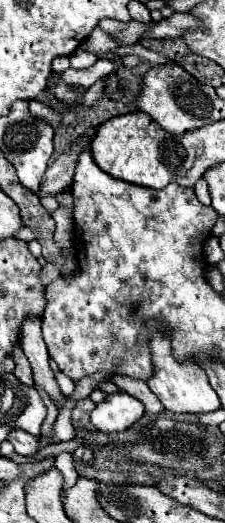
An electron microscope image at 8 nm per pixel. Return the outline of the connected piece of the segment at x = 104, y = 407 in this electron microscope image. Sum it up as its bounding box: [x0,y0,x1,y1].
[90,392,144,432]

